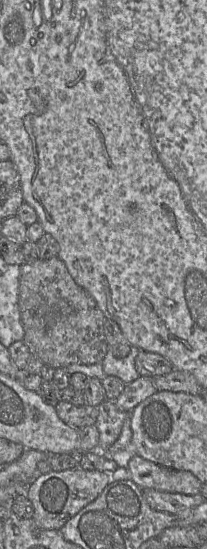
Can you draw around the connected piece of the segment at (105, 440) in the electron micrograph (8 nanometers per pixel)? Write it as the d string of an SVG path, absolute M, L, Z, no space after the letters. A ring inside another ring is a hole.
M106 399L94 409L94 424L99 431L99 447L103 455L119 438L128 414L120 410L113 400Z

